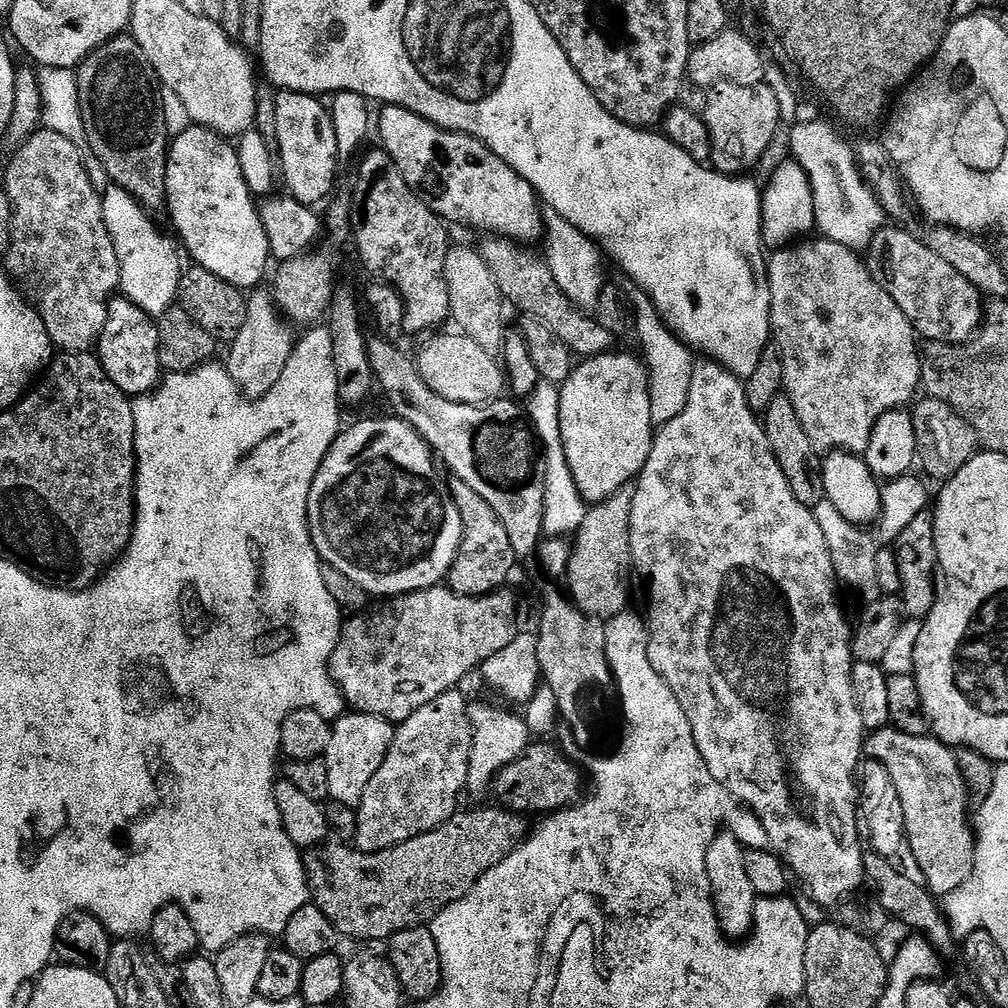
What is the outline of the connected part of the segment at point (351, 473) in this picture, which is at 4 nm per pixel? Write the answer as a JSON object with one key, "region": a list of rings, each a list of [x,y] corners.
{"region":[[[392,414],[387,415],[381,420],[360,420],[353,428],[345,427],[341,431],[335,442],[332,443],[331,450],[326,454],[326,458],[310,486],[310,498],[308,499],[308,533],[321,561],[329,569],[332,567],[334,571],[341,572],[350,583],[357,584],[362,591],[376,596],[372,598],[405,596],[407,592],[417,592],[443,585],[449,579],[452,563],[456,561],[456,556],[460,553],[460,543],[464,540],[462,516],[449,492],[449,485],[440,477],[440,472],[436,469],[438,460],[432,447],[405,420]]]}

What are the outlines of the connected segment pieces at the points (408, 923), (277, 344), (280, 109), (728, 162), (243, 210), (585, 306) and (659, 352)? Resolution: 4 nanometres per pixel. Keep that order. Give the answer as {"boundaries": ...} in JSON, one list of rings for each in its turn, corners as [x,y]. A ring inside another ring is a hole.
{"boundaries":[[[[493,806],[493,808],[476,808],[473,812],[464,812],[464,810],[457,811],[456,815],[451,816],[445,824],[442,826],[438,826],[434,830],[430,830],[426,834],[422,834],[418,838],[410,838],[410,842],[402,842],[398,846],[394,846],[393,848],[387,848],[386,850],[382,850],[381,852],[361,852],[359,848],[355,846],[349,846],[344,842],[325,842],[320,845],[319,848],[309,848],[307,851],[303,853],[304,858],[304,872],[308,875],[308,891],[310,893],[311,903],[316,904],[318,906],[318,910],[322,910],[322,914],[326,914],[326,918],[330,918],[330,922],[335,926],[337,933],[341,937],[349,936],[352,940],[380,940],[380,942],[386,942],[391,936],[394,934],[398,934],[402,930],[406,930],[407,928],[419,928],[421,926],[427,925],[435,916],[440,913],[446,906],[450,906],[454,902],[458,902],[462,898],[466,898],[466,894],[470,894],[470,890],[479,882],[480,879],[485,876],[485,874],[490,871],[495,864],[500,864],[514,849],[519,848],[521,844],[524,843],[526,837],[530,832],[530,824],[527,824],[525,817],[518,812],[510,812],[507,808],[501,808],[499,806]]],[[[253,291],[247,297],[246,322],[242,322],[242,330],[238,330],[236,337],[230,341],[229,348],[232,349],[228,352],[228,360],[226,359],[230,378],[234,378],[241,392],[250,400],[257,400],[274,390],[278,378],[282,378],[282,370],[286,370],[286,362],[290,362],[294,347],[293,329],[289,321],[280,315],[271,291],[260,291]]],[[[281,91],[276,97],[278,168],[282,173],[282,184],[288,187],[285,188],[287,195],[293,196],[298,202],[309,206],[320,206],[320,203],[323,205],[333,195],[332,183],[335,182],[336,174],[338,174],[336,158],[338,146],[332,132],[332,113],[325,105],[323,108],[316,100],[319,99],[315,95],[306,92]]],[[[722,82],[718,86],[707,89],[708,101],[706,110],[702,113],[706,126],[710,132],[712,143],[711,167],[725,176],[744,176],[764,155],[776,136],[776,131],[781,131],[780,111],[778,110],[778,98],[774,90],[767,83],[758,86],[734,86],[734,82]]],[[[193,126],[187,128],[181,136],[171,141],[168,153],[168,173],[166,174],[166,190],[168,191],[167,215],[172,215],[172,224],[176,227],[175,235],[180,235],[179,243],[188,247],[195,263],[201,268],[210,270],[210,274],[218,274],[226,282],[230,282],[241,290],[252,290],[264,276],[270,265],[268,239],[266,230],[260,221],[260,209],[252,191],[246,186],[246,178],[242,178],[242,166],[238,166],[238,154],[235,147],[225,137],[211,132],[208,128]]],[[[551,210],[545,211],[542,216],[544,234],[542,237],[543,251],[552,277],[558,282],[558,286],[566,294],[570,303],[581,310],[595,309],[598,302],[598,294],[604,288],[606,277],[604,277],[605,257],[601,249],[582,230],[570,226],[566,218]]],[[[629,283],[626,291],[636,315],[634,336],[640,339],[639,351],[648,369],[650,418],[653,425],[659,426],[678,418],[678,414],[686,410],[690,398],[690,378],[694,374],[694,352],[668,329],[652,299],[637,284]]]]}

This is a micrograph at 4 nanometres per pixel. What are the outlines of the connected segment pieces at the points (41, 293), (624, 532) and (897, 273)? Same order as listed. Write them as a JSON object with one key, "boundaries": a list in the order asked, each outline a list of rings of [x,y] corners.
{"boundaries":[[[[41,127],[34,135],[29,136],[23,144],[19,145],[15,151],[12,161],[8,164],[8,169],[4,172],[4,184],[2,184],[2,191],[10,198],[10,206],[12,207],[12,233],[8,243],[8,251],[3,253],[2,256],[2,260],[4,260],[3,271],[7,272],[8,279],[15,284],[17,292],[40,315],[53,345],[60,352],[92,352],[97,347],[102,334],[102,326],[106,322],[108,302],[113,296],[117,295],[120,287],[120,263],[118,262],[118,254],[114,250],[114,242],[110,238],[110,230],[106,226],[101,193],[90,182],[90,178],[86,174],[86,166],[82,166],[82,158],[85,153],[80,152],[78,146],[74,146],[74,142],[62,138],[62,134],[54,134],[54,130]]],[[[631,487],[620,488],[601,504],[593,504],[588,509],[582,526],[571,541],[572,553],[566,577],[567,595],[576,607],[588,616],[596,616],[602,621],[610,621],[629,607],[628,595],[632,592],[634,569],[630,550],[630,510],[632,509]]],[[[880,228],[868,243],[866,263],[874,282],[894,298],[917,337],[928,342],[966,344],[983,324],[986,304],[980,291],[907,228]]]]}

